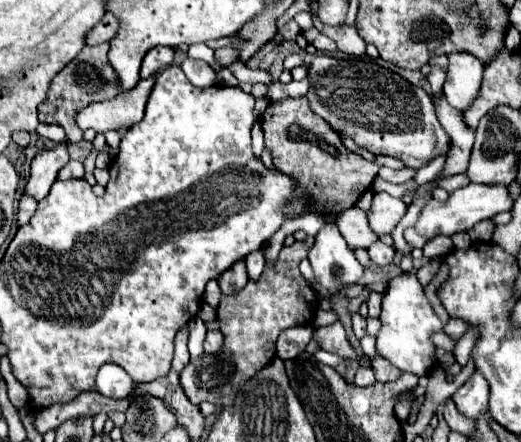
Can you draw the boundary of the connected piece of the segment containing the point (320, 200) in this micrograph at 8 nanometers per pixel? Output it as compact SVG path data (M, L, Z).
M288 96L288 98L282 98L282 100L270 102L268 108L260 114L258 122L264 130L264 144L266 144L266 150L270 152L270 156L272 156L274 168L280 170L282 174L290 176L296 182L296 196L306 192L308 202L312 204L308 210L314 212L314 214L320 214L320 216L340 214L340 212L356 206L358 198L372 186L380 166L390 166L394 170L400 170L404 166L400 160L390 158L390 156L376 156L370 162L370 160L364 160L358 154L346 150L344 144L340 142L340 136L330 128L330 124L310 110L306 96L302 96L302 98L290 98Z

